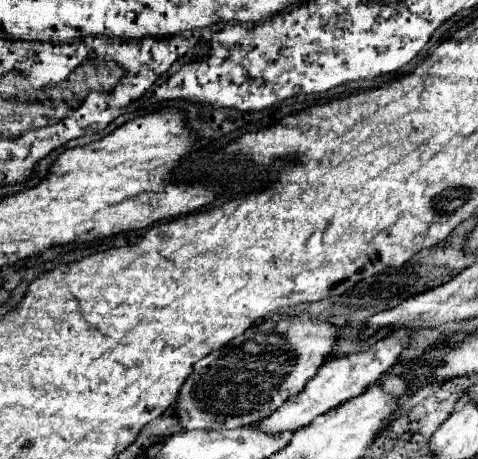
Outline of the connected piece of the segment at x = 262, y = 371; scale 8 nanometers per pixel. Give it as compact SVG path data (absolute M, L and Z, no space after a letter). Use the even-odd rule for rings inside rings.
M296 316L296 318L278 318L276 322L262 322L260 326L248 328L240 338L234 338L230 344L222 346L218 352L210 352L202 358L192 374L186 378L178 402L174 406L174 416L182 430L214 430L214 428L238 428L256 424L258 420L272 414L280 408L288 398L296 396L304 390L306 382L314 378L320 364L328 358L336 340L336 328L318 322L310 316Z

